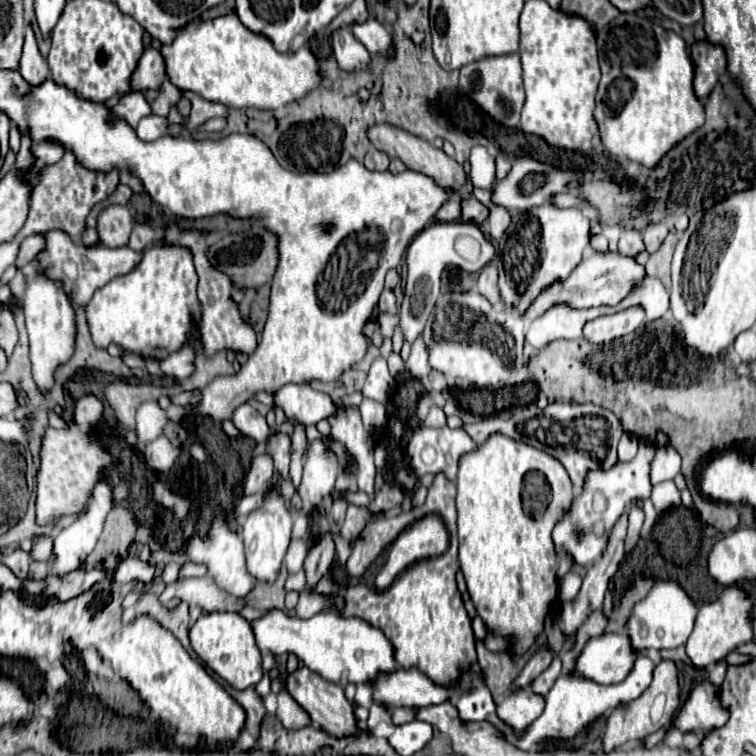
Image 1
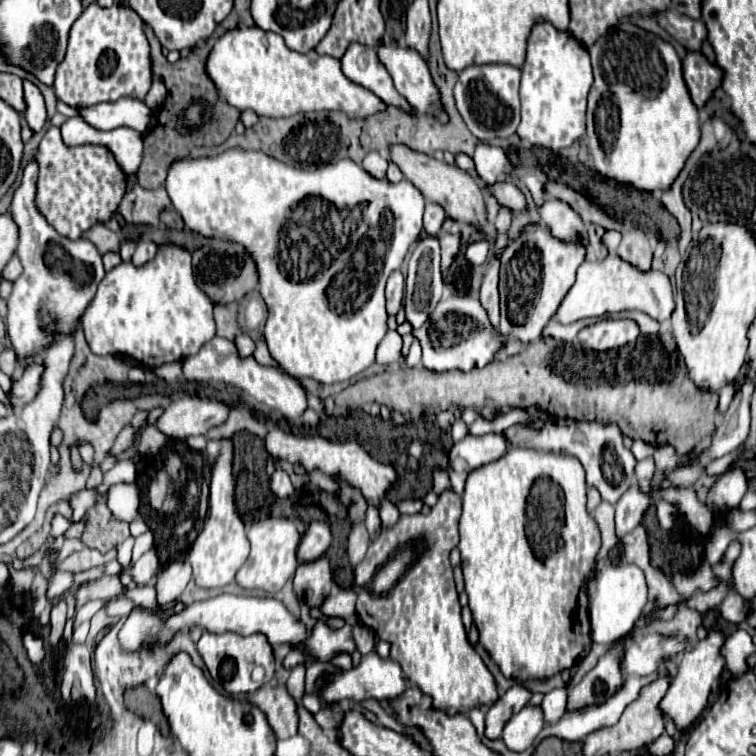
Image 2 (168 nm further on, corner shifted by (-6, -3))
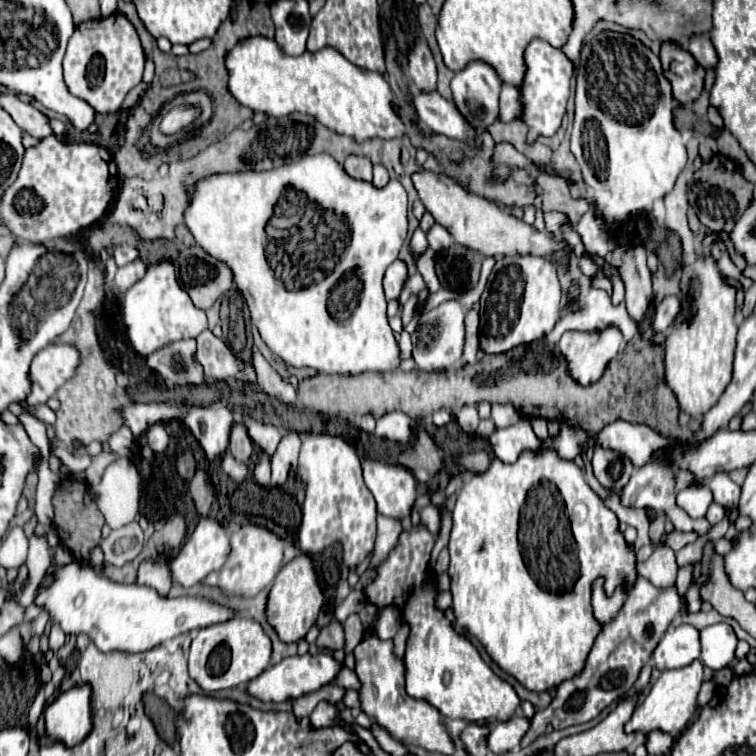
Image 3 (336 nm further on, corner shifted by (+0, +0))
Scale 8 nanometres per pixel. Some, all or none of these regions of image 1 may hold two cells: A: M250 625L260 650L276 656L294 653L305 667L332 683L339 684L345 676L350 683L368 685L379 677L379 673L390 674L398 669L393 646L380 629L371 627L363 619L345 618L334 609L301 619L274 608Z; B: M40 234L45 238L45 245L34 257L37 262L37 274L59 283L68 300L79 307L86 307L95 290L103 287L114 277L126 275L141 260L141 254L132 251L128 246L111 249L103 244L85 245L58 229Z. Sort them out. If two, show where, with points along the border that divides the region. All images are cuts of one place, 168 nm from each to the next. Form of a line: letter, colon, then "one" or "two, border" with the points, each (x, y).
A: one
B: one

